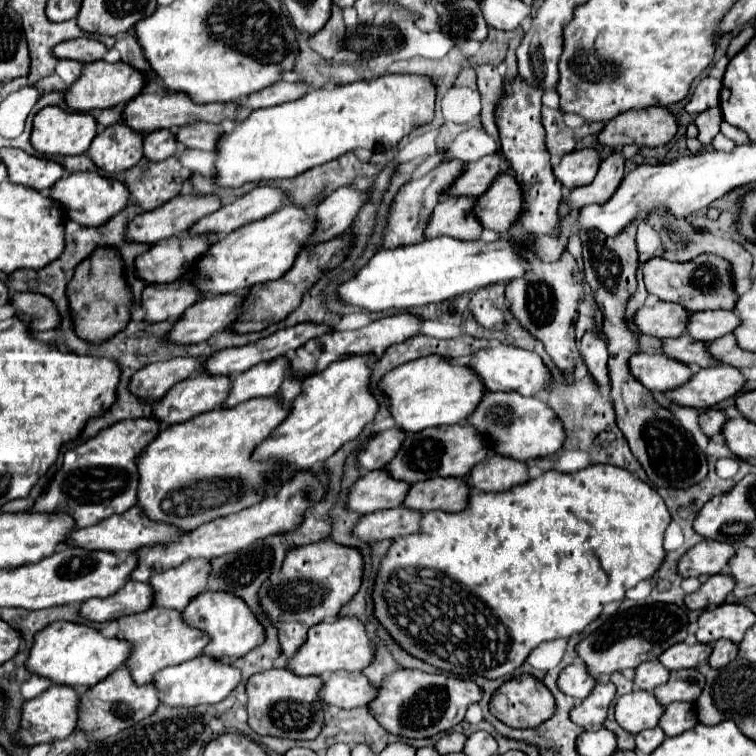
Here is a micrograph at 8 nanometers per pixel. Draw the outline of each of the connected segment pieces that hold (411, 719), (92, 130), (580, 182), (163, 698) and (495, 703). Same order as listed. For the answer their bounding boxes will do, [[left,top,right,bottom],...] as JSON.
[[370,670,482,738],[32,106,96,154],[554,148,602,188],[154,656,242,706],[492,674,554,728]]

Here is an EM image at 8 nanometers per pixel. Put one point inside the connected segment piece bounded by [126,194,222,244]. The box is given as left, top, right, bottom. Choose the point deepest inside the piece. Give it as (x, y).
(178, 215)

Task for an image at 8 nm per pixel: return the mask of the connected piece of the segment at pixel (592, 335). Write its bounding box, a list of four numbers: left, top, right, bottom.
[580,330,608,386]

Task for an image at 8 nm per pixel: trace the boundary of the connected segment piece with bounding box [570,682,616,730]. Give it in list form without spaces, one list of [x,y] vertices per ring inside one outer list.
[[[598,682],[592,694],[584,698],[580,706],[574,706],[570,718],[586,730],[600,728],[608,716],[608,708],[610,702],[614,700],[614,694],[616,694],[616,686],[612,682]]]

